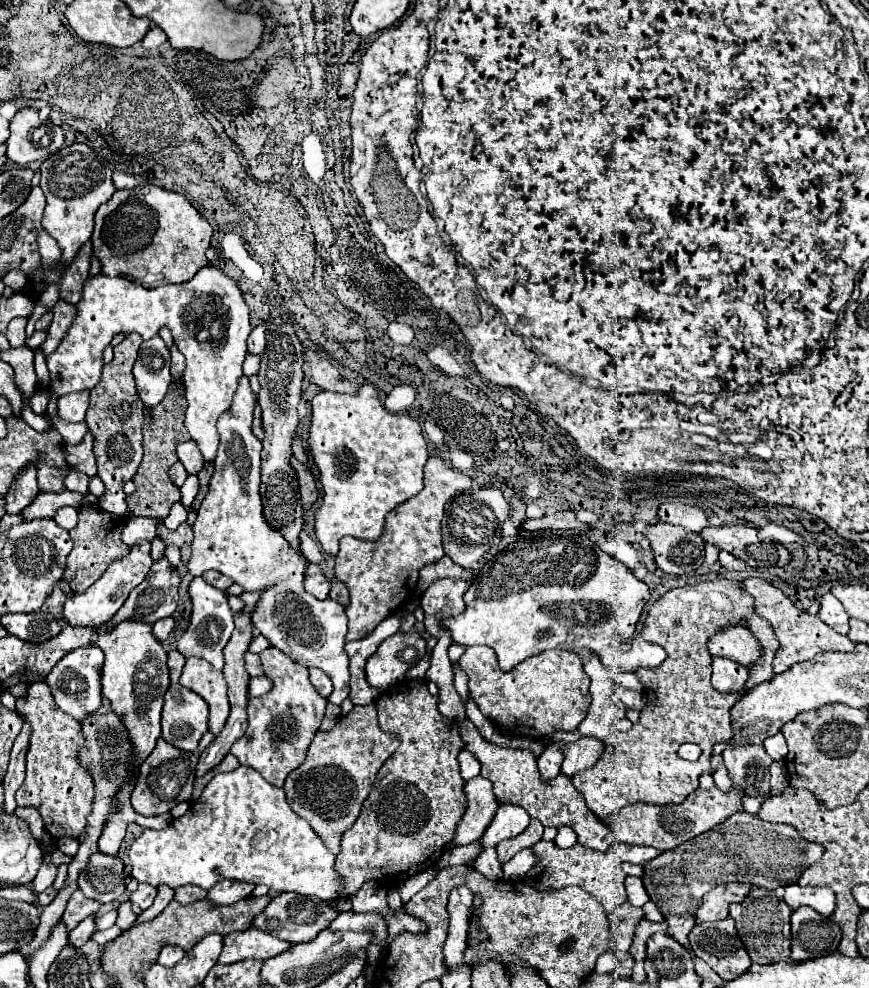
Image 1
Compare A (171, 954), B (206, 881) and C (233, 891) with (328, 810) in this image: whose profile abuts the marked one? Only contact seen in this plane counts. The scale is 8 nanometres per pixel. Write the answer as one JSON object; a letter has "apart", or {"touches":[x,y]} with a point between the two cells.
{"A":"apart","B":{"touches":[307,821]},"C":"apart"}

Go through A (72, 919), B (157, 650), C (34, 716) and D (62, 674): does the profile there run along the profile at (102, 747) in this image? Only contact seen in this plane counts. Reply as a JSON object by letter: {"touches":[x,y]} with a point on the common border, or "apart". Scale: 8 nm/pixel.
{"A":{"touches":[67,901]},"B":{"touches":[125,730]},"C":{"touches":[90,777]},"D":{"touches":[94,710]}}

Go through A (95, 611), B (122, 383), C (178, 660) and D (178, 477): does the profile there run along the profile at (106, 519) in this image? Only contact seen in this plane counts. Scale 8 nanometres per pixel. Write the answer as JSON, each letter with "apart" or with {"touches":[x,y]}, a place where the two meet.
{"A":{"touches":[103,573]},"B":{"touches":[108,512]},"C":"apart","D":"apart"}

